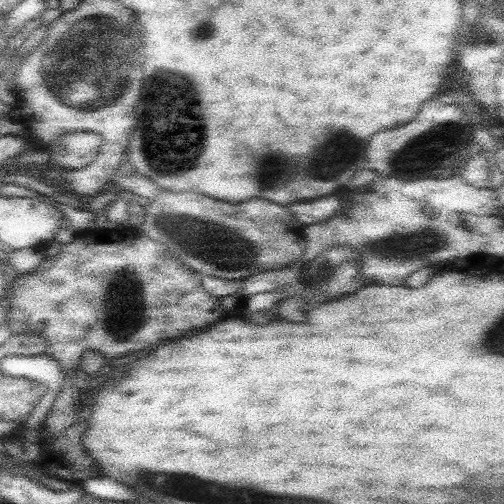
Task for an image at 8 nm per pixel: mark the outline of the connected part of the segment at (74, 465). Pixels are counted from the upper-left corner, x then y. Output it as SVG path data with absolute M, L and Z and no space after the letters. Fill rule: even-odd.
M85 417L80 418L73 426L62 430L54 439L50 438L50 432L47 429L44 430L44 427L43 422L36 428L36 432L38 432L37 450L33 452L26 451L32 455L37 468L49 477L58 478L70 484L100 476L97 464L92 461L89 453L84 451L82 438L84 437L84 430L88 429L88 422Z

